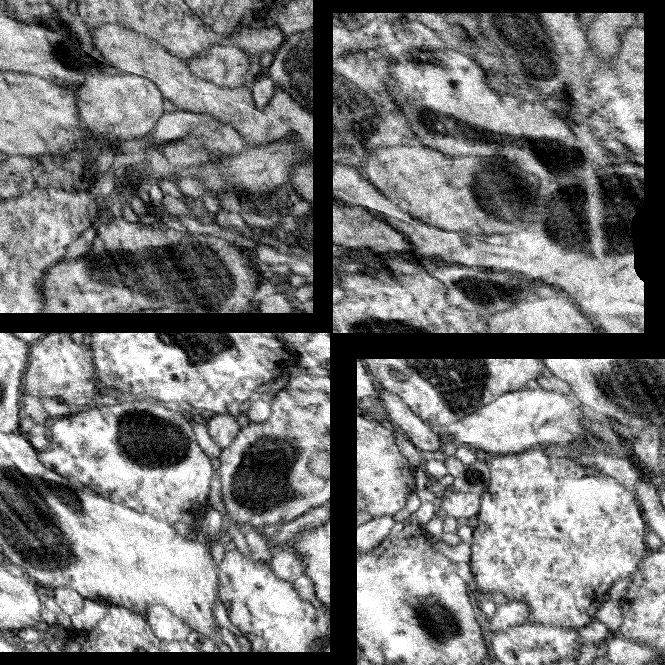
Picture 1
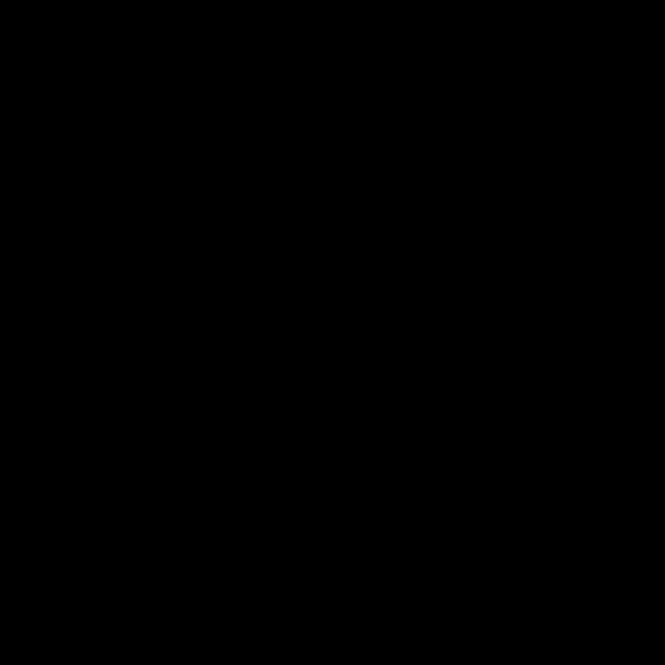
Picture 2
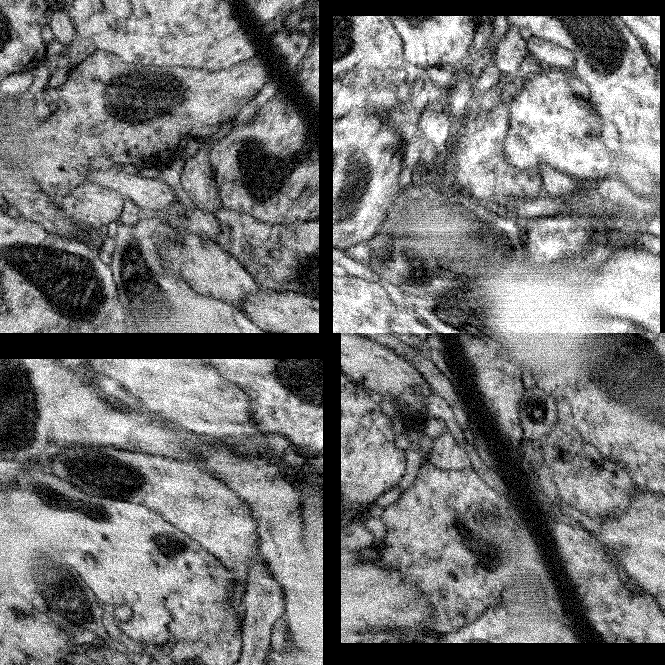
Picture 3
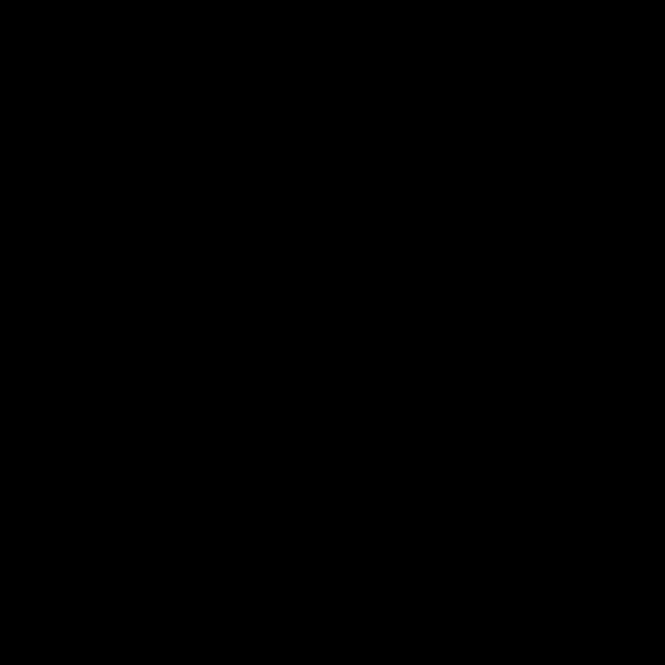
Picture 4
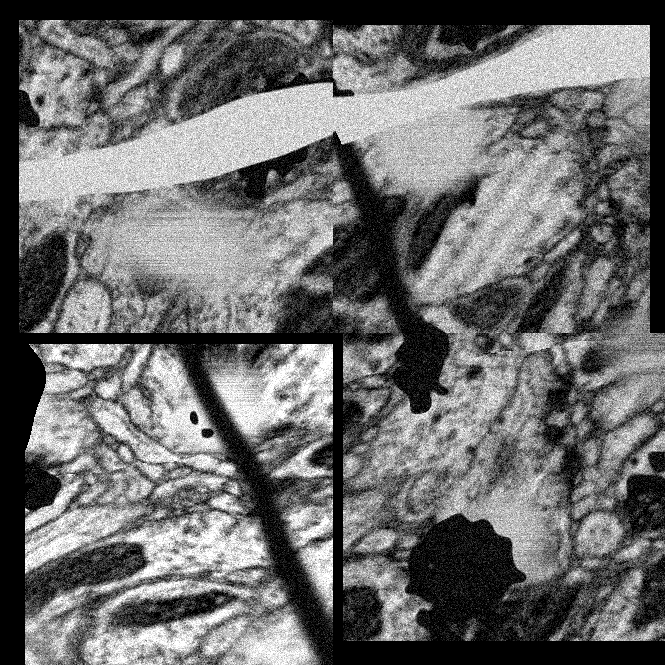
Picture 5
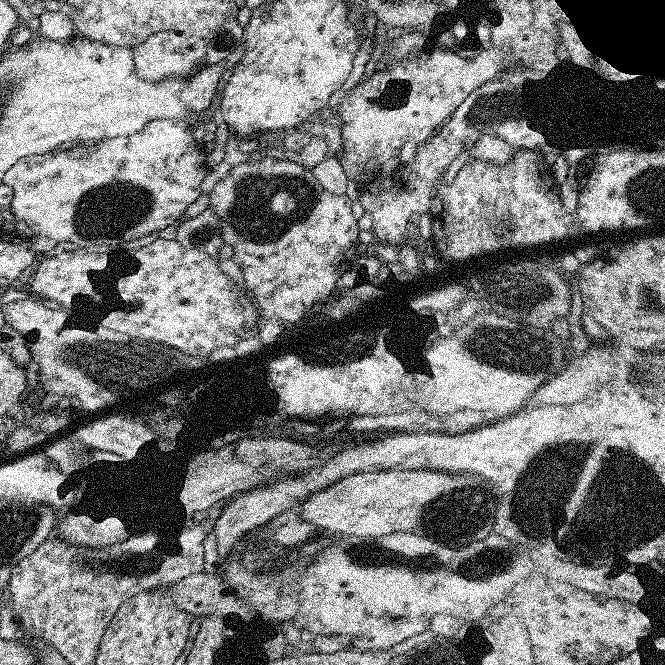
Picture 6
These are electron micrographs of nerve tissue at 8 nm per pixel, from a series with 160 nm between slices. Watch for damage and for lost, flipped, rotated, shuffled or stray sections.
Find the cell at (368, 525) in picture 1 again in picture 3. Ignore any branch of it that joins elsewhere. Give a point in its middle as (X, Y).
(447, 454)

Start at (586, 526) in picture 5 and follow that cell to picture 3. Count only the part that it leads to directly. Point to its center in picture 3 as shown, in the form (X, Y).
(94, 204)

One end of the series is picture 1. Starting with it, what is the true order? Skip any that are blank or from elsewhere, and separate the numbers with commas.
1, 6, 3, 5

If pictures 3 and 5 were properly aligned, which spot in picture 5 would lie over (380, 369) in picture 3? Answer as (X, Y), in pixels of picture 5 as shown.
(162, 503)

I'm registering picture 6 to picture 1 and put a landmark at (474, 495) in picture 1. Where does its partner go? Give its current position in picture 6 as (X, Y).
(419, 250)

